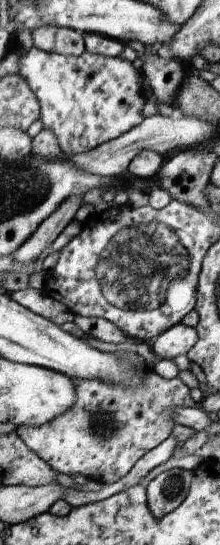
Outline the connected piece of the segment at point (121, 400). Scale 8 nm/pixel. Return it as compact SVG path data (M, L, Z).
M149 369L145 373L145 377L141 379L141 383L137 387L123 387L121 383L111 385L111 383L103 383L99 379L72 377L72 381L76 383L77 401L67 413L63 413L41 427L18 427L17 435L31 451L34 451L58 473L67 473L71 477L82 475L102 484L112 484L123 479L145 453L149 453L171 436L171 431L176 424L173 421L173 411L177 407L197 405L189 397L187 384L181 381L181 378L163 379L153 369Z

